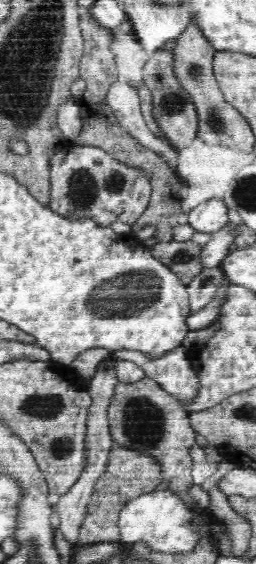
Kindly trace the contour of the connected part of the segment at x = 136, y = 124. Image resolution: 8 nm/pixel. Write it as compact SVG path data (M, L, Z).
M116 79L107 91L106 104L113 110L118 124L142 146L157 154L162 154L171 171L176 169L175 149L163 138L157 137L146 124L139 106L139 96L135 87Z

